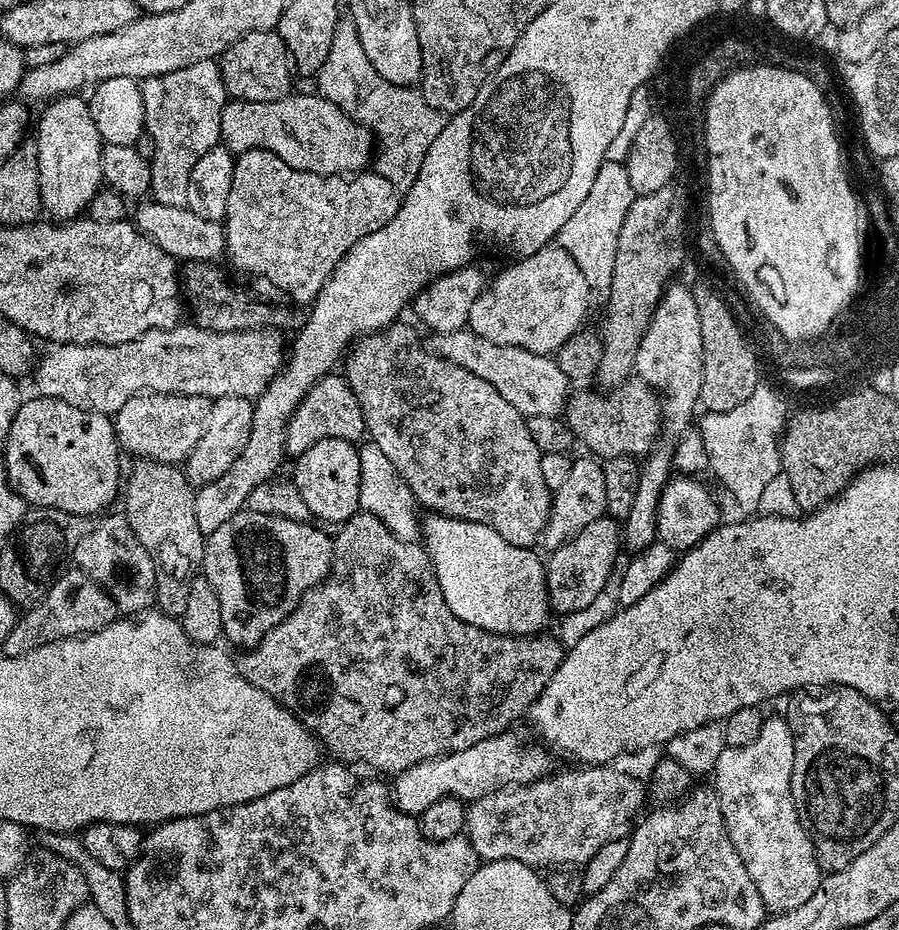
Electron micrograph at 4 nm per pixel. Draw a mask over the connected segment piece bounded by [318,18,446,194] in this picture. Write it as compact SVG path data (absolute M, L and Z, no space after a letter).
M350 18L341 19L334 30L334 42L330 54L318 74L319 95L334 102L358 124L374 133L378 151L374 156L374 171L386 178L403 194L414 186L418 170L438 134L446 123L445 113L433 108L419 91L402 84L391 84L378 74L362 48L356 23Z

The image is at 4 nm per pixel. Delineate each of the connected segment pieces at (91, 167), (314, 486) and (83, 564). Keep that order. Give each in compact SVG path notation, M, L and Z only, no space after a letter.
M61 94L47 105L48 108L40 116L40 125L35 125L34 143L38 150L38 186L40 187L40 202L45 213L49 212L56 222L75 220L81 214L87 213L88 204L96 197L104 184L102 170L102 150L104 141L98 134L98 126L94 126L92 109L87 99L80 94Z
M322 438L322 442L314 442L310 450L295 457L296 469L290 473L293 484L298 486L298 494L302 494L302 502L306 502L309 513L317 521L329 520L333 526L339 526L349 520L355 512L361 511L360 483L360 449L351 440L342 438Z
M112 514L101 515L95 521L95 523L97 522L96 528L89 527L85 531L84 537L78 542L78 546L74 550L72 559L79 571L88 573L105 592L111 594L113 602L121 613L143 614L156 604L156 571L154 570L154 562L150 558L146 546L142 546L142 542L138 542L138 534L134 534L134 530L130 530L130 522L126 517L122 514L116 514L116 516L108 515Z

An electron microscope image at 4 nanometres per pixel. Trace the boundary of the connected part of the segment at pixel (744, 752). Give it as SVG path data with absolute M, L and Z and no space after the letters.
M769 715L762 726L762 734L758 734L756 741L750 742L750 746L726 746L722 754L718 754L714 773L714 791L720 799L722 818L726 822L730 842L734 842L742 862L746 862L746 870L750 870L750 878L754 878L754 886L758 886L758 894L764 907L772 914L800 908L802 902L807 902L810 894L818 890L822 879L822 869L816 861L812 837L801 817L800 809L796 806L796 800L792 797L793 770L794 738L788 721L783 715Z

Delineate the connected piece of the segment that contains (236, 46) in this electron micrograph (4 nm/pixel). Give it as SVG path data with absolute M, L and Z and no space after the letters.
M279 31L248 32L238 42L229 44L218 60L229 97L250 102L274 102L293 91L292 54Z

